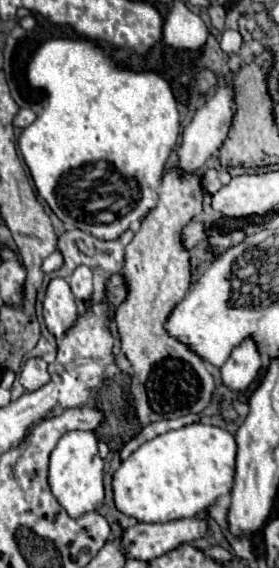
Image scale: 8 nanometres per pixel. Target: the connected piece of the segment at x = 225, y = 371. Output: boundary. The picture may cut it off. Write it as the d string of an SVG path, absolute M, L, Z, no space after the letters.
M246 340L244 344L232 350L228 362L220 368L222 382L226 388L234 392L242 392L258 376L260 368L262 368L260 352L256 344L252 344L252 340Z

